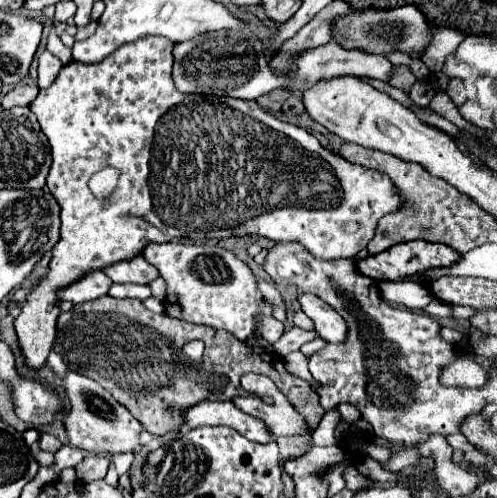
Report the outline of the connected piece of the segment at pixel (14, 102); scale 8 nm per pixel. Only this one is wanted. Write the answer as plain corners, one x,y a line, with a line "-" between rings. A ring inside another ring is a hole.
16,86
14,90
10,90
4,100
2,100
2,108
14,108
14,106
30,106
34,102
34,98
38,96
40,88
38,86

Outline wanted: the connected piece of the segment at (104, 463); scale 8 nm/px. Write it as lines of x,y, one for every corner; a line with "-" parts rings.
88,456
76,466
76,474
80,482
92,482
98,478
104,478
108,472
108,460
106,458
94,458

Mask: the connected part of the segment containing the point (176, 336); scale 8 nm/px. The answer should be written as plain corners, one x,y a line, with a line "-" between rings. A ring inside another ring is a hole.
100,296
84,304
74,304
72,310
58,316
54,352
70,370
104,386
114,400
124,404
130,414
156,436
180,430
180,412
200,400
232,400
242,396
240,376
246,372
258,372
272,378
288,402
304,412
308,428
316,428
322,418
318,394
312,390
310,382
286,370
282,356
274,352
262,352
262,356
250,352
244,342
224,330
188,324
166,314
152,314
140,300
-
190,340
202,340
206,344
204,364
200,368
192,366
182,354
182,346
-
166,408
174,408
174,412
166,412

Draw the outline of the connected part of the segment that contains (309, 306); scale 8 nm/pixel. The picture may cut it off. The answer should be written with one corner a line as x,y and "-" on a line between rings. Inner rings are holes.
298,290
298,302
302,306
302,312
314,322
320,338
324,338
326,342
342,342
346,338
346,322
338,312
324,304
324,300

